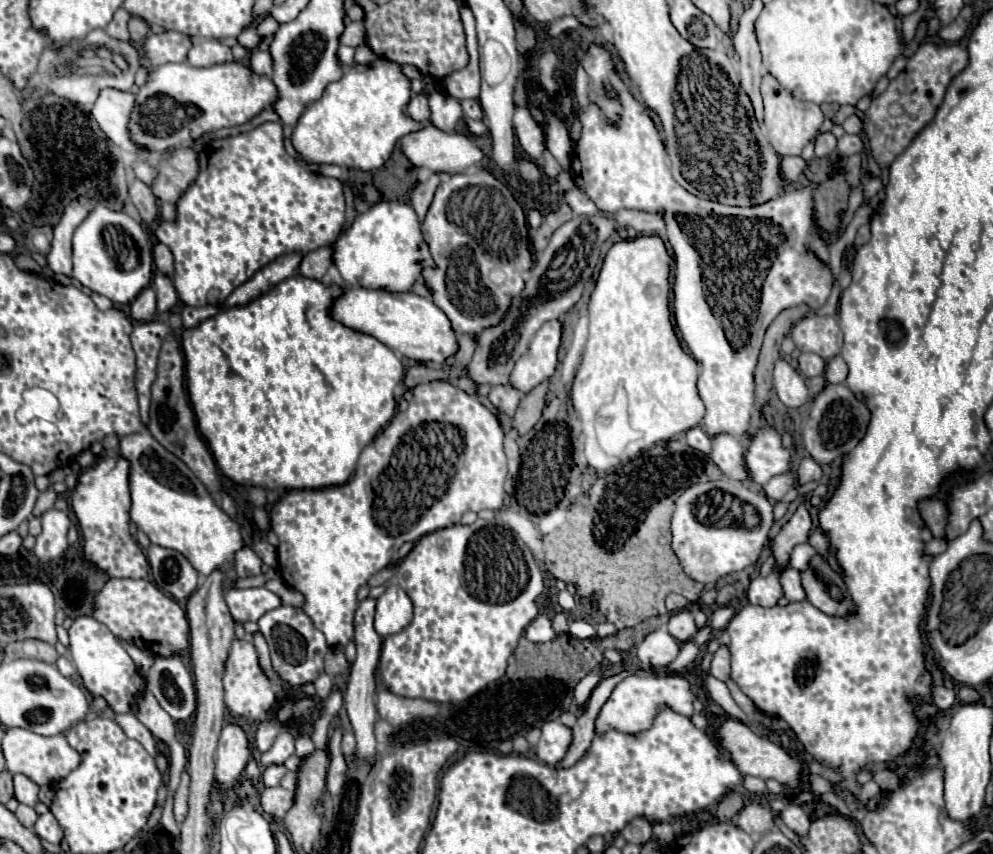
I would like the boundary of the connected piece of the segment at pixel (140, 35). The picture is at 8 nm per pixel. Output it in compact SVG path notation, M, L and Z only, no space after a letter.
M132 16L132 18L130 18L128 30L130 30L130 40L132 40L132 42L144 40L144 38L148 36L148 32L150 32L148 24L146 24L142 18L138 18L138 16Z

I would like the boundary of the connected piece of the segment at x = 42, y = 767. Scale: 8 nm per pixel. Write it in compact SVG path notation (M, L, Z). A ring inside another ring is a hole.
M7 728L6 736L2 740L2 748L4 748L8 772L26 774L30 780L34 780L40 786L62 780L64 776L68 776L80 764L78 752L74 748L70 748L64 734L46 738L46 736L34 734L34 732L24 730L24 728Z

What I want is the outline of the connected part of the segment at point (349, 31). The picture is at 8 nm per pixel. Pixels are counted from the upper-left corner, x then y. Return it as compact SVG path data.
M350 22L344 28L344 32L340 36L340 42L346 44L346 46L352 46L352 48L360 46L364 42L364 26L362 26L362 22Z

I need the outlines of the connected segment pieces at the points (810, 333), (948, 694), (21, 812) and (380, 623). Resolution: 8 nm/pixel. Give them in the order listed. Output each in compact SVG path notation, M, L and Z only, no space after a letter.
M806 316L790 330L800 352L814 352L822 360L830 360L842 352L842 330L832 316Z
M934 686L930 692L930 704L938 706L940 710L948 710L954 704L954 690L944 686Z
M20 804L18 810L16 810L16 818L18 818L26 828L32 828L34 822L36 822L36 818L38 818L38 814L36 814L34 808L30 808L30 806L26 806L26 804Z
M388 584L386 592L376 602L376 620L374 620L376 632L382 638L386 638L406 628L410 620L412 620L410 596L398 584Z

